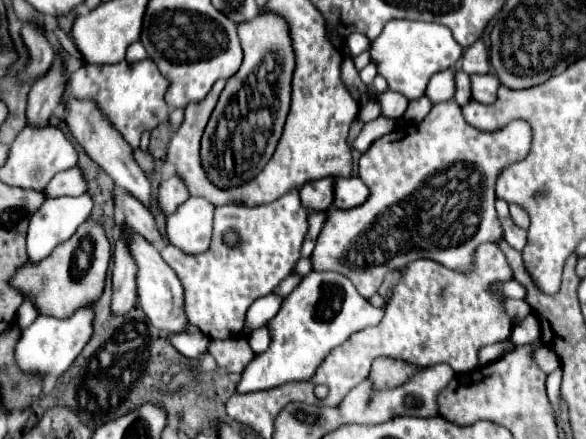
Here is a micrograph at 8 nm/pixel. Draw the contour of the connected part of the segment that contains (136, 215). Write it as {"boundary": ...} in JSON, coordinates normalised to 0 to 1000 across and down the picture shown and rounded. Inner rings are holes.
{"boundary":[[[195,428],[195,456],[208,465],[208,478],[212,478],[212,497],[215,497],[215,510],[232,528],[239,533],[242,542],[249,542],[256,556],[276,556],[276,538],[266,519],[266,506],[263,506],[263,492],[256,487],[256,478],[239,465],[229,446],[222,442],[208,442],[201,428]]]}

